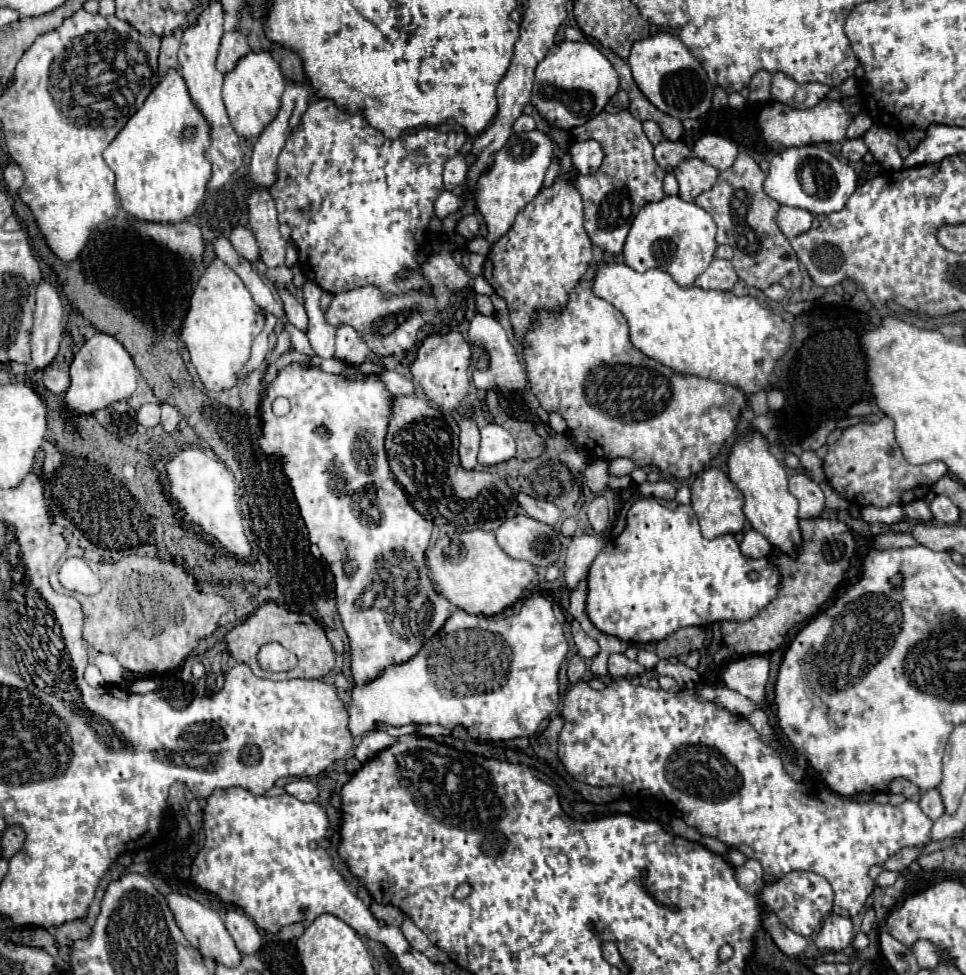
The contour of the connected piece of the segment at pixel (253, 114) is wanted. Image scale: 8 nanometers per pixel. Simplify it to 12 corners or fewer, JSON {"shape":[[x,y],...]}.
{"shape":[[271,53],[225,75],[235,133],[257,139],[281,107],[285,79]]}

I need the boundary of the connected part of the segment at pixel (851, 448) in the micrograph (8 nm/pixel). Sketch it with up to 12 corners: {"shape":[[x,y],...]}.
{"shape":[[893,419],[849,427],[829,447],[827,481],[873,507],[923,499],[949,473],[911,465]]}

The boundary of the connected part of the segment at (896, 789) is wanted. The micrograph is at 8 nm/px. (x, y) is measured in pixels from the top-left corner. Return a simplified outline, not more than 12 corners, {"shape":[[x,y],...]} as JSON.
{"shape":[[895,779],[889,793],[901,793],[909,799],[919,787],[907,779]]}

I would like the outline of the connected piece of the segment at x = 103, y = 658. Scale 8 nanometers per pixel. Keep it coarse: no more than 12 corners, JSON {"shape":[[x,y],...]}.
{"shape":[[99,653],[93,663],[109,685],[123,681],[123,667],[113,655]]}

